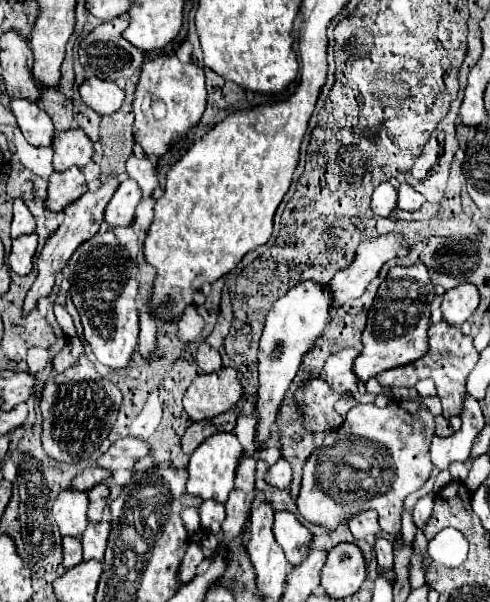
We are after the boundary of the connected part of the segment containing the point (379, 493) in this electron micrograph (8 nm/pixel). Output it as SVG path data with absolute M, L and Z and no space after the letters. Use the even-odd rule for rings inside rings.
M404 399L402 403L392 401L382 409L376 405L356 405L354 409L350 409L340 429L336 433L326 435L324 443L318 449L314 449L314 453L306 461L302 489L296 501L300 515L306 521L320 523L328 529L336 529L352 515L366 509L376 509L380 529L390 535L398 535L402 527L404 499L410 493L418 491L430 479L430 473L434 469L430 461L432 437L434 437L434 415L418 399Z

